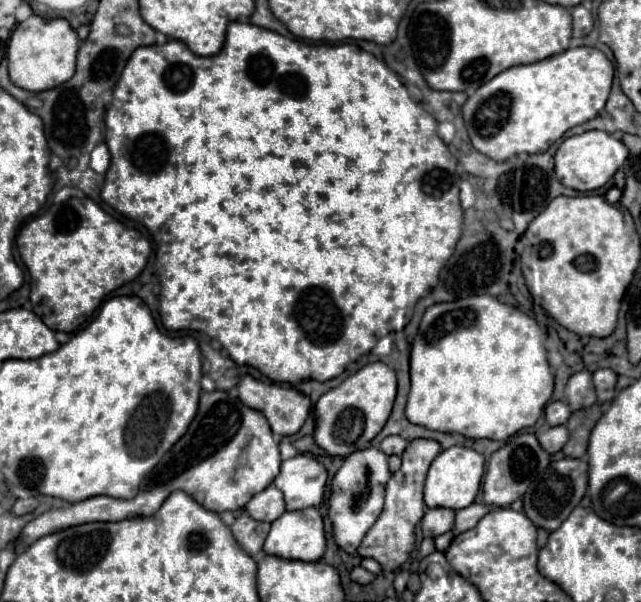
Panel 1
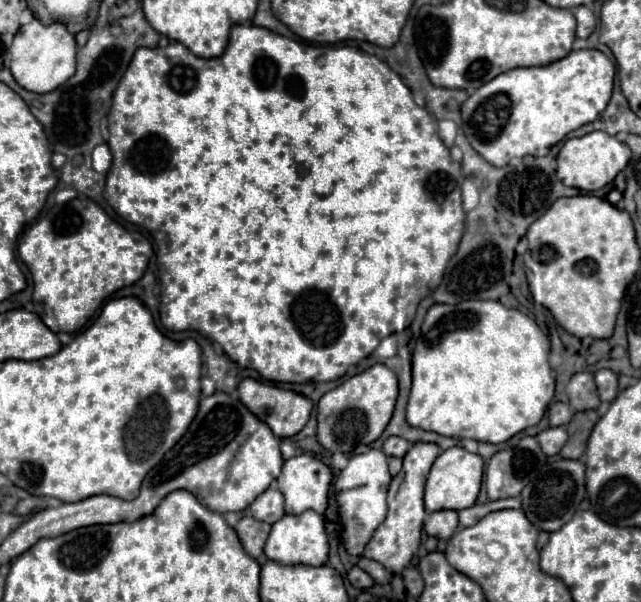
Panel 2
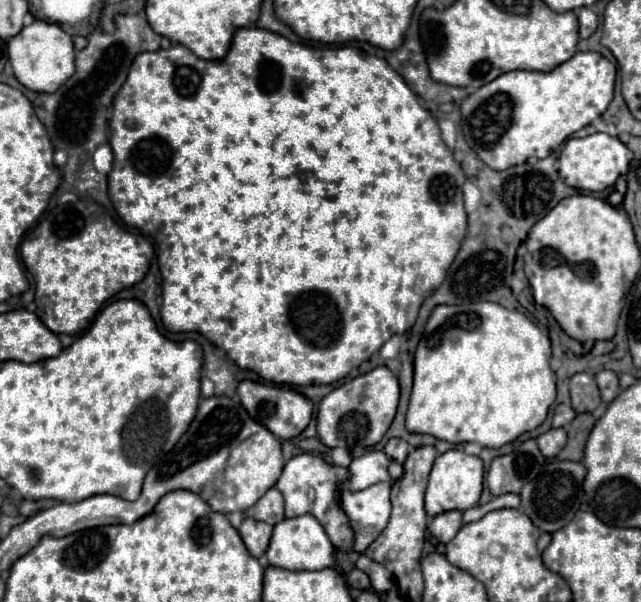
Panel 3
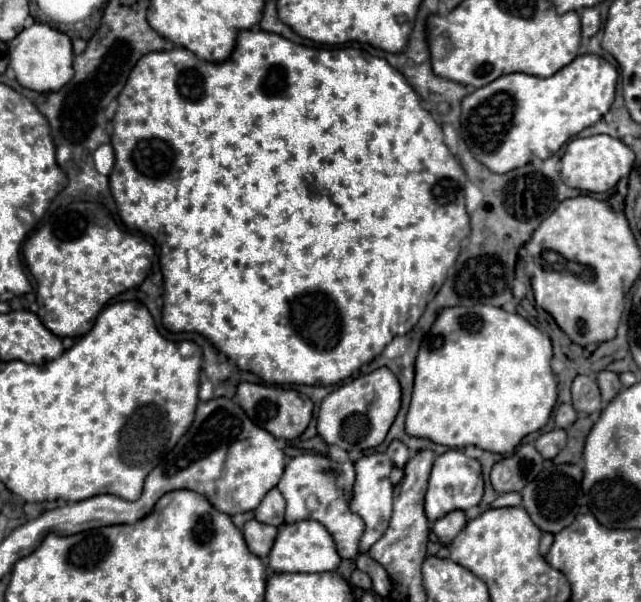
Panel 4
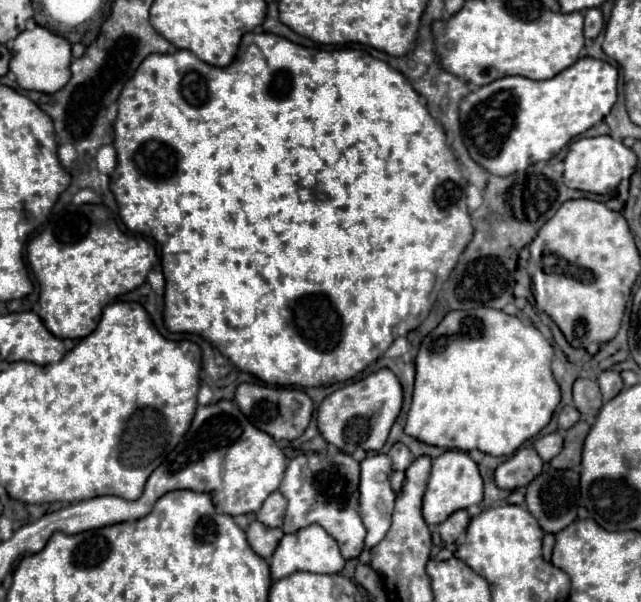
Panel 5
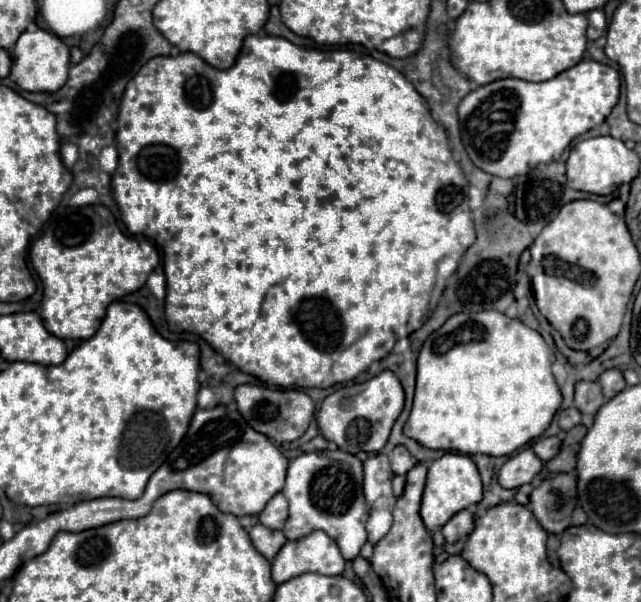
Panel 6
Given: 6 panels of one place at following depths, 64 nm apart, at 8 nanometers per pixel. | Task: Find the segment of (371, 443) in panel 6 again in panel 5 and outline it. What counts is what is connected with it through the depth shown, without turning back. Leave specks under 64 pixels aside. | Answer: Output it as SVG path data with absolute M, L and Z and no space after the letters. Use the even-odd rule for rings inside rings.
M382 368L360 382L346 384L326 396L318 408L318 430L326 442L352 454L356 448L380 450L402 408L402 386L392 370Z

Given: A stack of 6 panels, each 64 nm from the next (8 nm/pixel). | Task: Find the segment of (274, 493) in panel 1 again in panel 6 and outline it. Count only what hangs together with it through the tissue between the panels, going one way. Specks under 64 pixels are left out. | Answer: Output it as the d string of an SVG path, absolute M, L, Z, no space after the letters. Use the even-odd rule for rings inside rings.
M276 494L260 512L260 524L264 524L270 530L282 530L286 518L288 518L288 500L282 494Z

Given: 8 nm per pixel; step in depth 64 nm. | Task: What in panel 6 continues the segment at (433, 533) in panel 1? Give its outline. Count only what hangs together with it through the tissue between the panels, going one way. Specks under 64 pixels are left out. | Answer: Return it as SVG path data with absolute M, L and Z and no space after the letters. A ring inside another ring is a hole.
M460 510L456 516L452 516L452 520L448 520L448 524L444 524L442 534L446 538L446 542L454 544L460 538L466 538L474 528L474 514L470 510Z

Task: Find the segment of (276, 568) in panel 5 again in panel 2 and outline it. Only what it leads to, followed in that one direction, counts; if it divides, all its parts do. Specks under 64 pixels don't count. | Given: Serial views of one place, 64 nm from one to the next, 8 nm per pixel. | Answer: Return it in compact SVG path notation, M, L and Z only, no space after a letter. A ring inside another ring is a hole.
M308 510L300 516L286 514L276 524L272 524L272 532L268 536L264 554L268 560L284 564L284 566L324 566L328 562L328 536L324 530L324 520L320 514Z

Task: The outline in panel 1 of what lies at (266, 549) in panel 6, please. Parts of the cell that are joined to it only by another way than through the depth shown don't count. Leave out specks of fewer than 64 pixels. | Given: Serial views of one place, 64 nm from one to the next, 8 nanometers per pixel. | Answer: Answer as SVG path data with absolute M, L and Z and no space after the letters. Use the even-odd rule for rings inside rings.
M242 512L230 528L232 528L238 544L242 546L242 550L248 552L250 556L256 556L256 554L262 552L264 540L266 540L266 536L270 532L270 524L268 522L252 520L246 512Z

